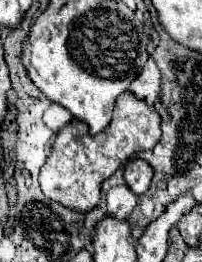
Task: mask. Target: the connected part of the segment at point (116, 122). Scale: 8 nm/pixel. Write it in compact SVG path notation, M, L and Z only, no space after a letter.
M122 92L118 96L114 118L98 134L90 134L88 124L82 120L72 120L66 124L52 144L52 152L46 160L46 164L40 170L40 186L42 192L58 200L60 204L76 210L76 212L88 212L100 202L100 186L106 178L110 178L132 154L152 150L160 140L160 116L154 110L154 106L148 106L140 98L136 98L132 92Z

